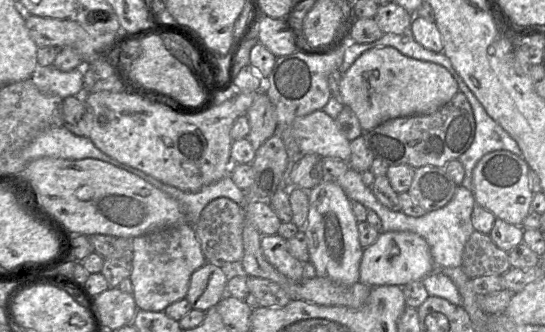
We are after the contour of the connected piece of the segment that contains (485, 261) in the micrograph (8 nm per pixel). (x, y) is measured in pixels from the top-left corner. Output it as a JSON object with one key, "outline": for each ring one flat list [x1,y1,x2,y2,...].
{"outline":[[474,231,465,244,461,268,470,278,502,276,510,268,508,253,498,248,490,236]]}

